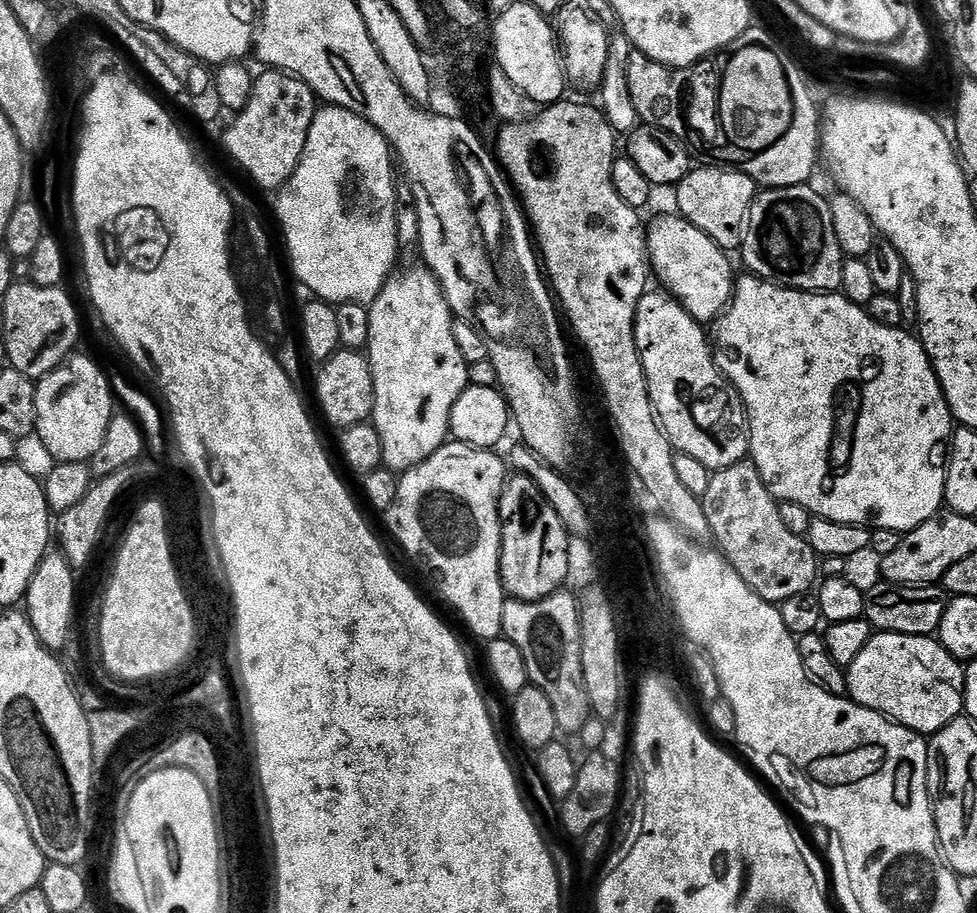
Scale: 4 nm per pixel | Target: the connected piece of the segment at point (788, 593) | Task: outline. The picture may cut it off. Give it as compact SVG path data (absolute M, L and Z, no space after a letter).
M751 462L713 471L709 478L709 486L702 497L702 503L706 522L710 522L711 539L716 540L715 547L727 560L728 565L740 575L742 582L746 582L746 586L754 590L754 594L758 594L766 602L780 606L786 599L807 593L812 588L811 584L817 583L818 557L816 552L805 537L791 533L783 525L780 504L770 494L770 490L762 482L758 470Z

